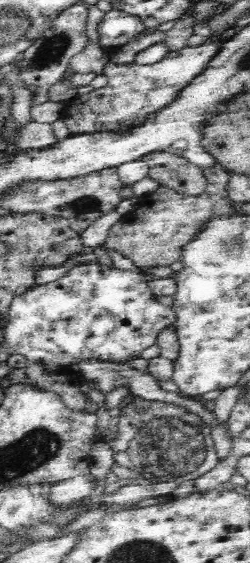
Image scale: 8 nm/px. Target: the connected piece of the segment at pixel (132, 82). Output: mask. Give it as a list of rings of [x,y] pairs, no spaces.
[[[206,21],[196,22],[194,31],[195,34],[206,37],[200,46],[186,46],[180,51],[169,51],[162,61],[154,65],[118,64],[108,61],[103,69],[103,74],[108,77],[106,86],[90,93],[78,94],[62,109],[60,118],[71,135],[125,130],[137,126],[148,114],[164,107],[180,88],[190,83],[190,80],[205,68],[208,60],[223,43],[220,36],[212,36],[212,30]]]

